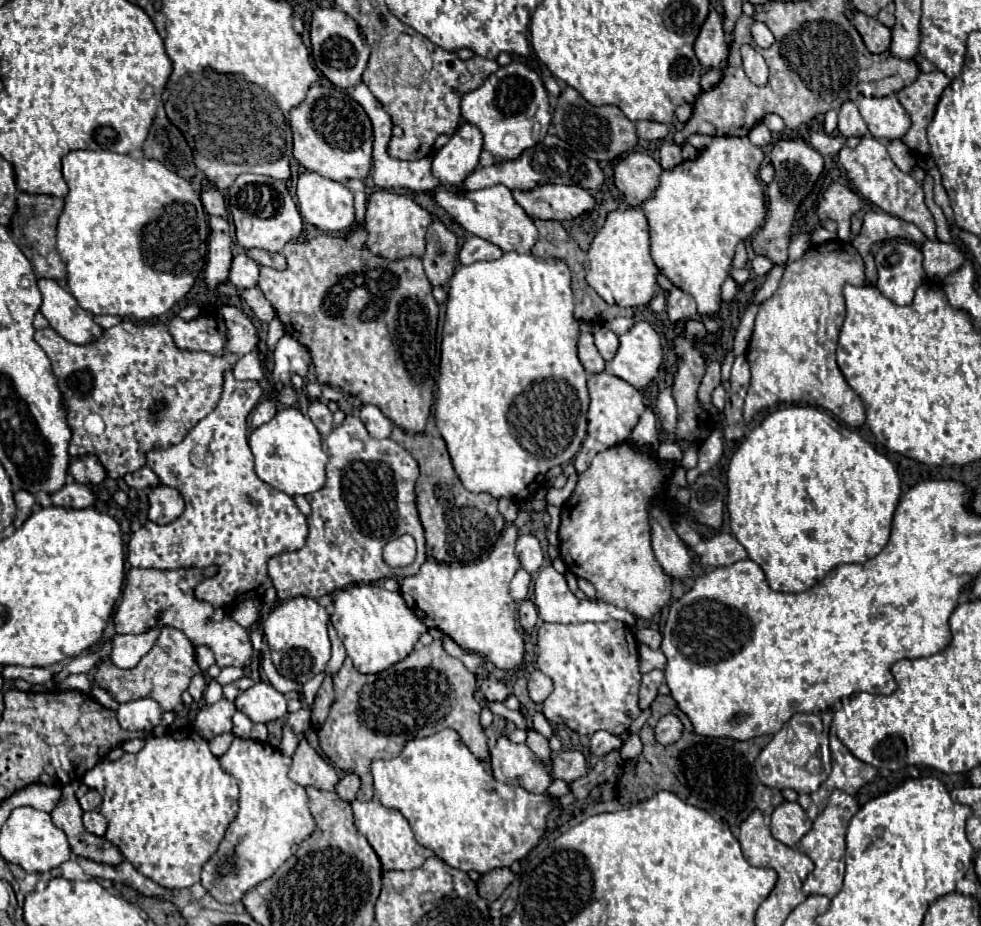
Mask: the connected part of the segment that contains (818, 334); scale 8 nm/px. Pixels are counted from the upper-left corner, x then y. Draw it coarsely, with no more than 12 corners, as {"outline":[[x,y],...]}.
{"outline":[[850,242],[788,262],[746,352],[744,420],[778,404],[866,412],[836,364]]}

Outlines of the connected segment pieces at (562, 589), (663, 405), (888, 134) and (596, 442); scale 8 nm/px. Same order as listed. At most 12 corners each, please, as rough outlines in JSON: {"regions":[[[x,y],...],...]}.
{"regions":[[[552,566],[536,578],[544,622],[608,622],[636,618],[600,600],[578,600]],[[672,386],[660,392],[658,406],[662,428],[676,430],[678,416]],[[896,94],[860,96],[856,106],[872,136],[902,138],[910,116]],[[608,372],[588,376],[588,436],[578,474],[628,440],[642,394]]]}

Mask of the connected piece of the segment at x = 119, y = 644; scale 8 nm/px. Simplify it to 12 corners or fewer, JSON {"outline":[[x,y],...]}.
{"outline":[[156,628],[114,636],[108,660],[134,668],[154,646]]}

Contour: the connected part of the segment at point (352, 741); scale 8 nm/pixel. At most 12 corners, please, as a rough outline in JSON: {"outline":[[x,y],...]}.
{"outline":[[442,632],[380,674],[346,658],[318,730],[362,780],[408,738],[454,728],[486,760],[476,678]]}

